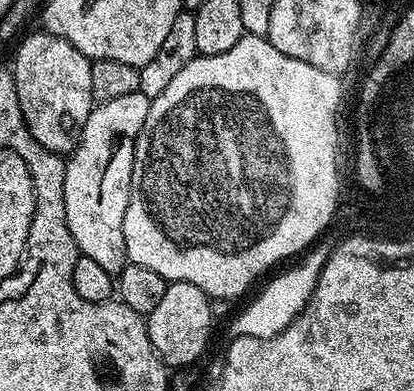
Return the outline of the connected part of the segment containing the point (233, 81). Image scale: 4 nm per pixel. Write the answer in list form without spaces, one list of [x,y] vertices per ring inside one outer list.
[[[245,34],[234,46],[230,46],[230,50],[226,50],[226,54],[214,54],[213,56],[197,55],[196,59],[189,62],[186,66],[182,66],[182,70],[178,70],[178,75],[171,80],[170,86],[166,86],[166,90],[162,90],[162,94],[151,97],[144,129],[140,132],[140,137],[136,139],[136,170],[132,182],[130,202],[126,206],[126,218],[124,219],[124,237],[126,238],[128,260],[138,266],[150,266],[150,270],[162,274],[162,278],[166,281],[181,280],[182,282],[190,282],[194,286],[198,286],[198,290],[205,292],[209,298],[226,298],[235,301],[267,268],[274,267],[279,260],[284,260],[287,256],[294,255],[295,252],[301,251],[300,253],[303,253],[309,246],[316,244],[322,236],[320,231],[331,220],[334,220],[337,215],[337,212],[332,209],[332,196],[338,196],[336,195],[336,176],[332,176],[332,140],[336,140],[336,134],[332,132],[332,108],[339,88],[332,81],[334,75],[334,73],[326,73],[314,65],[308,65],[306,62],[288,57],[276,49],[263,35],[249,34]]]

